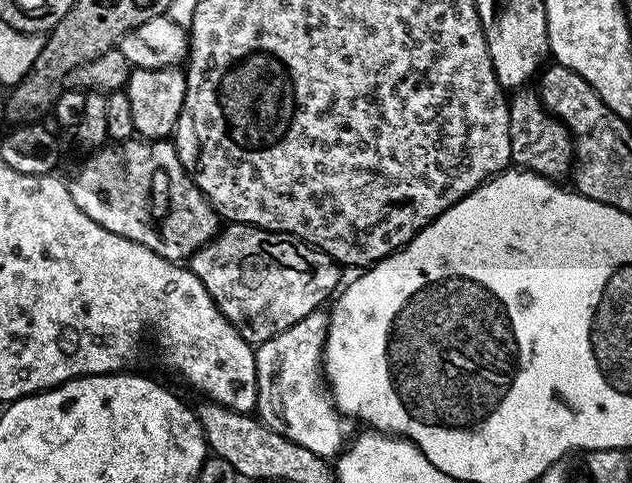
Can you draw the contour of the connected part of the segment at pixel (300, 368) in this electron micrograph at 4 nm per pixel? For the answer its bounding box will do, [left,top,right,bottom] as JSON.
[255,309,353,460]

